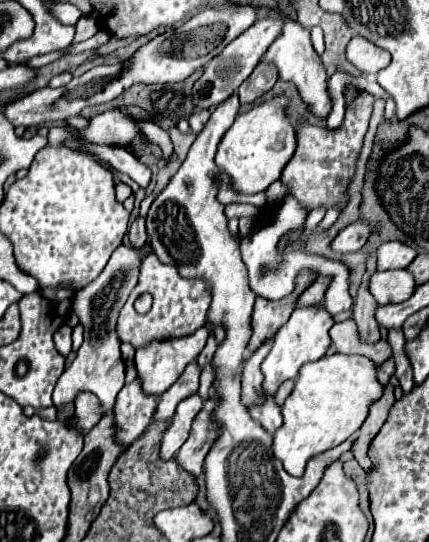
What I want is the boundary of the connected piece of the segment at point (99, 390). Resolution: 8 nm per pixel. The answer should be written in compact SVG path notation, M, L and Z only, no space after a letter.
M121 244L113 252L105 270L89 286L85 286L85 290L79 290L79 294L75 298L75 312L79 312L79 322L85 328L85 340L83 340L81 348L77 350L73 364L69 366L69 370L65 370L61 374L61 378L55 386L53 404L57 410L63 410L67 404L73 404L79 392L93 392L101 400L105 410L109 410L115 404L117 392L125 384L125 364L123 364L121 350L119 350L121 340L115 330L117 314L119 314L121 306L127 302L129 292L135 288L141 260L147 254L149 254L147 246L137 250L133 246Z

